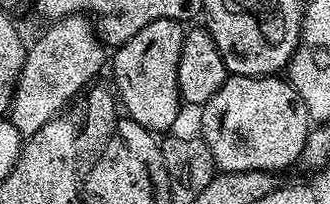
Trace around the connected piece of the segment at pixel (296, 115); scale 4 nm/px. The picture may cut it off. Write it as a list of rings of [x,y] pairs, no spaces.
[[[240,74],[228,76],[223,81],[222,88],[209,101],[203,103],[201,137],[206,142],[209,152],[213,152],[213,160],[220,171],[270,170],[280,172],[279,170],[302,159],[307,134],[313,127],[313,119],[307,112],[303,98],[292,88],[290,81],[283,79],[282,82],[281,79],[282,77],[279,76],[266,78],[246,78]]]

